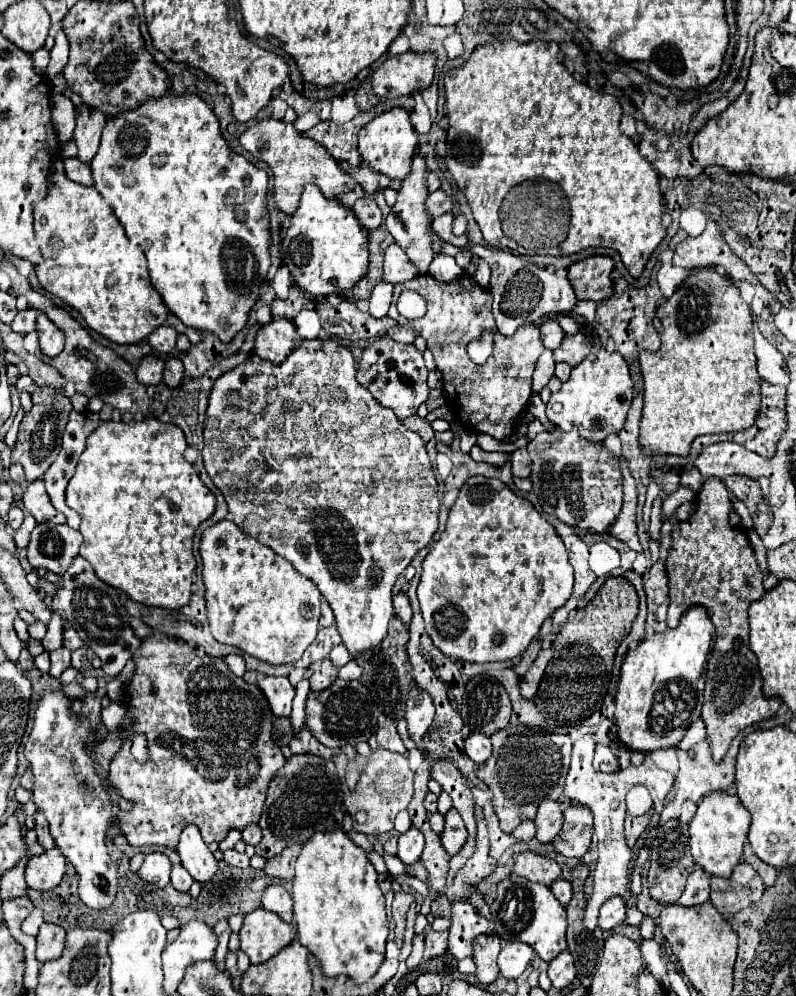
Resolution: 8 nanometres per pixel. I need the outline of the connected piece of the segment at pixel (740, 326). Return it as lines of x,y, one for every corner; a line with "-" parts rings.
702,267
696,269
678,289
676,293
658,307
656,311
656,319
654,319
654,327
660,333
662,339
662,347
658,353
648,353
642,351
640,353
640,371
642,371
642,379
644,379
644,409
642,409
642,421
640,421
640,447
644,457
654,457
654,455
680,455
680,457
688,457
690,453
690,445
696,437
704,435
704,433
724,433
724,431
742,431
748,429
758,413
760,413
760,375
756,371
756,355
754,355
754,337
752,337
752,311
750,307
742,301
738,289
720,273
716,273
712,267

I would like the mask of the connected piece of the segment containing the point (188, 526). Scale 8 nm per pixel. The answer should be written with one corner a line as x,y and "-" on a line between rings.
158,419
130,423
106,421
86,439
86,449
80,455
76,473
66,487
66,505
82,517
80,533
84,541
80,545
80,555
104,583
110,583
132,601
148,607
180,609
188,605
196,569
192,555
194,531
216,507
216,497
200,481
194,465
184,459
186,447
184,433
176,425

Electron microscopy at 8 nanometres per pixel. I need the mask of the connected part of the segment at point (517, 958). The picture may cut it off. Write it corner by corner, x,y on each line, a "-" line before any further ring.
508,941
502,945
502,951
498,955
498,967
500,967
500,975
508,977
508,979
516,979
524,973
524,969
528,967
528,963
532,961
534,951
532,947
518,943
518,941

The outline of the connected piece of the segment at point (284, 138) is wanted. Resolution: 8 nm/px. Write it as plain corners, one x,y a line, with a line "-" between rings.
262,119
240,135
240,145
248,153
252,153
256,159
262,159
264,163
268,163
268,167
274,173
276,205
280,207
280,211
288,215
292,215
298,209
300,195
304,191
304,185
308,183
320,187
324,197
338,197
342,193
352,191
356,185
352,175
338,165
338,161
328,153
328,149
324,149
322,145
316,145
316,141
298,133
292,123
284,123
278,119

